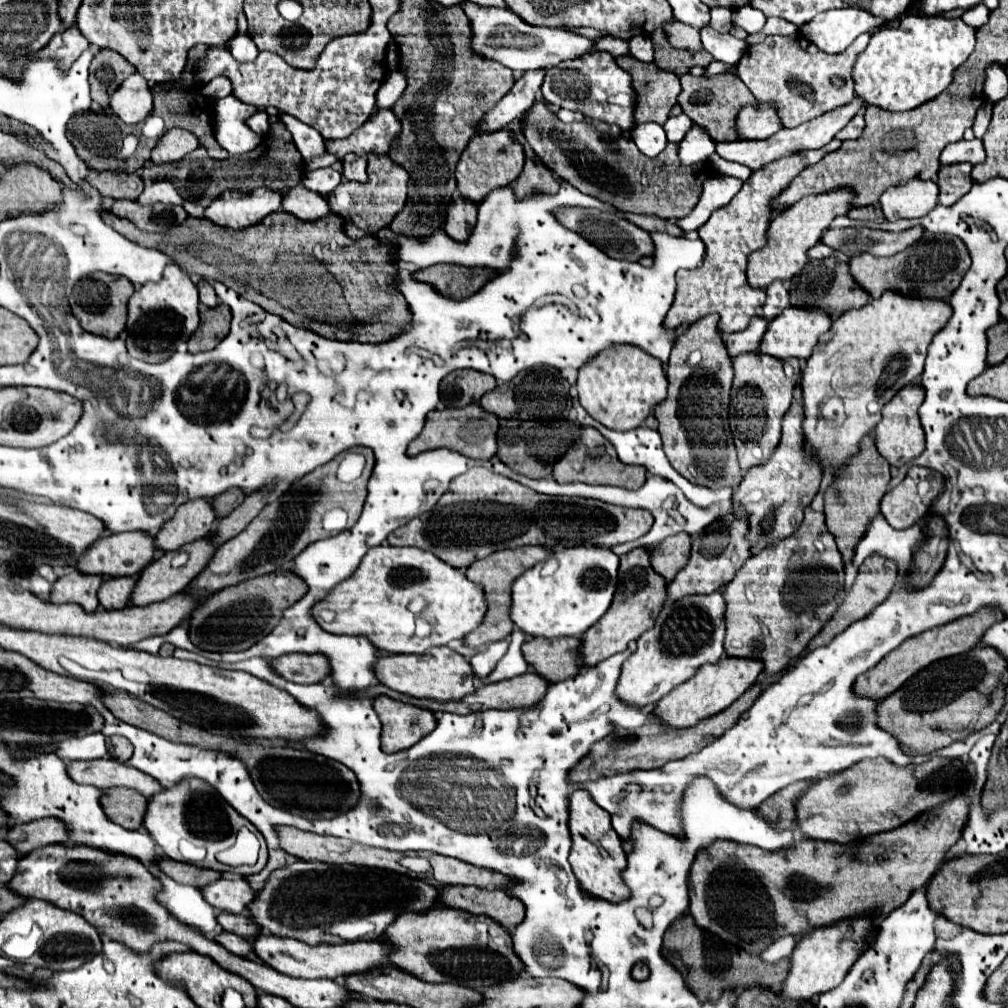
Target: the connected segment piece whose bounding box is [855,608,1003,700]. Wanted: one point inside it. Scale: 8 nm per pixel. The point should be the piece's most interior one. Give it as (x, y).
(893, 671)

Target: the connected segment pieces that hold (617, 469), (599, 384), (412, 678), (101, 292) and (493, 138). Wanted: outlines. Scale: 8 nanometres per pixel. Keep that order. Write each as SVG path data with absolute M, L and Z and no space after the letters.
M583 428L577 444L571 450L567 450L567 454L555 464L553 476L557 482L577 482L579 480L587 484L613 484L613 486L623 486L627 490L635 490L643 486L643 482L647 480L647 470L643 466L623 464L617 458L615 446L599 430Z
M621 344L601 350L595 358L587 360L577 378L577 392L581 406L601 424L613 430L631 430L641 426L651 408L665 398L667 378L659 358L643 352L637 346Z
M443 646L443 648L435 648L435 650L427 650L425 654L387 654L381 656L375 672L379 674L381 684L389 686L391 690L409 694L413 698L431 698L437 702L451 702L451 700L461 700L467 694L473 694L475 686L473 686L473 668L471 664L457 652L453 652L451 648Z
M95 272L87 278L83 278L81 282L77 282L69 304L73 308L73 314L79 318L81 326L87 332L95 332L101 336L109 336L109 338L117 338L123 330L125 330L125 322L127 322L127 300L133 294L133 284L123 278L123 276L113 276L113 274L103 274L103 272Z
M499 130L473 136L457 164L457 186L461 190L461 196L473 202L481 202L495 186L505 186L517 180L519 172L523 170L523 162L525 150L517 140L517 134L511 134L509 130Z

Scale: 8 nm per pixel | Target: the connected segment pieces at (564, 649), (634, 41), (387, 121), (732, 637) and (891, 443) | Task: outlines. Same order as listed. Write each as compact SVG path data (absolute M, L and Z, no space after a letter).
M531 638L523 644L525 660L549 682L561 682L579 674L583 664L579 638Z
M647 36L631 38L629 40L629 50L639 60L649 60L649 62L653 60L653 44L651 44L651 38L647 38Z
M377 110L371 122L365 122L355 134L351 134L351 138L327 142L327 152L337 154L339 160L343 160L345 154L349 152L387 154L391 140L397 136L399 130L401 130L401 124L391 110Z
M813 508L805 510L805 518L797 532L781 538L777 544L763 548L759 554L751 556L735 574L735 578L725 586L725 602L727 602L727 636L725 636L725 652L727 656L741 658L759 658L765 664L767 674L777 674L785 666L791 664L809 644L815 634L825 626L825 622L833 616L837 606L845 598L845 564L841 552L837 550L835 536L825 526L825 514L815 512Z
M905 386L881 410L881 420L875 428L877 450L883 458L887 458L887 462L891 466L901 466L925 450L925 432L923 432L923 426L921 426L919 414L917 414L919 406L923 404L923 398L925 398L923 386Z

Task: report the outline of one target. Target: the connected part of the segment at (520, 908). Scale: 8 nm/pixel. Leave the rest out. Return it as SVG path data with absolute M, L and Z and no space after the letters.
M443 886L443 904L469 914L491 916L507 930L515 930L525 918L523 902L511 898L501 888L485 890L475 886Z

